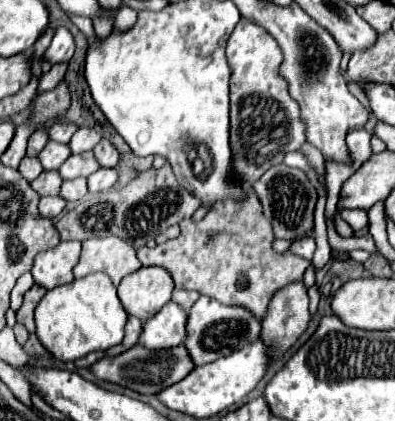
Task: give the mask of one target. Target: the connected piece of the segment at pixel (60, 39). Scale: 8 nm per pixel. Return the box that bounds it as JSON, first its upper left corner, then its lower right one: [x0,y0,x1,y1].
[44,27,74,65]

